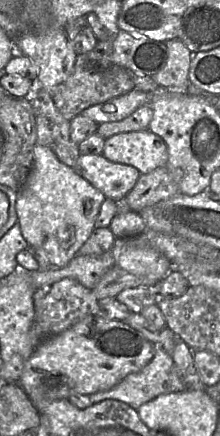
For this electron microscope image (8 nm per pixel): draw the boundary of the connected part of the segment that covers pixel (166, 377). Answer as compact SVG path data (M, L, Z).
M155 346L150 362L140 371L131 373L110 390L89 395L93 404L106 399L119 400L135 410L162 394L187 390L172 357Z

